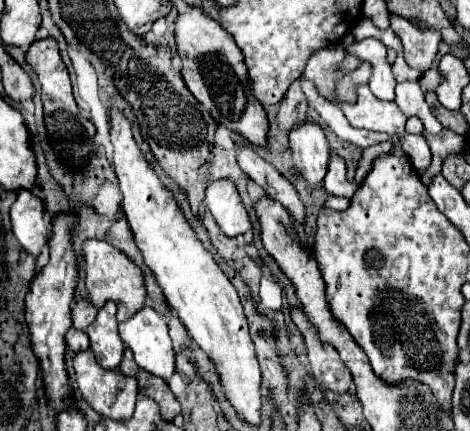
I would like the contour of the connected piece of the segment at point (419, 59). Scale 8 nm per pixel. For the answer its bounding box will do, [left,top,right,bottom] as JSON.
[392,16,440,72]

